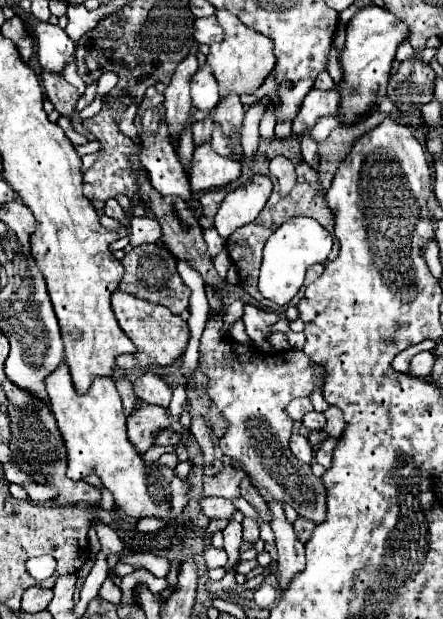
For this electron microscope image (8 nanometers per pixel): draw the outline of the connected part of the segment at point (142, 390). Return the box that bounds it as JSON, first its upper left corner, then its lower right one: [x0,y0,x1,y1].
[133,372,171,408]

